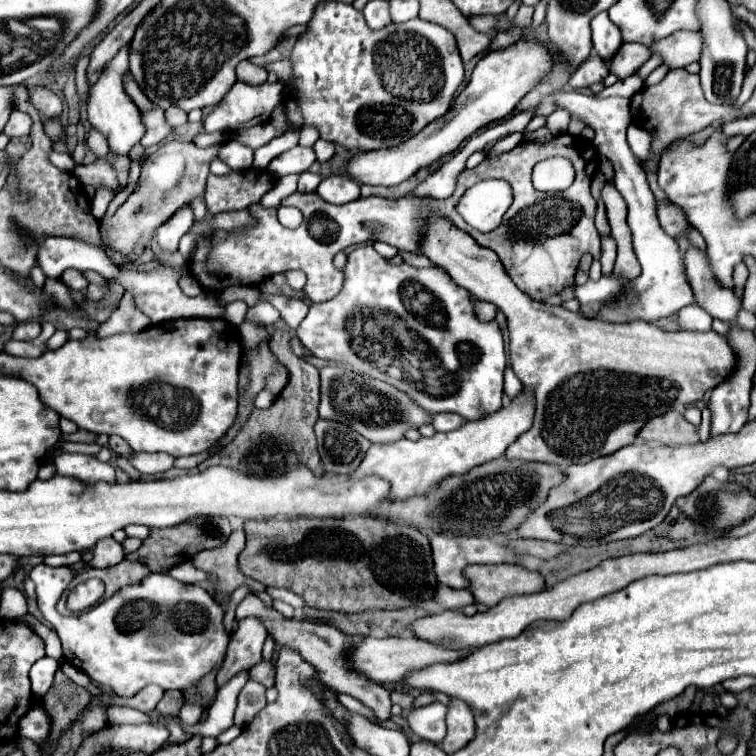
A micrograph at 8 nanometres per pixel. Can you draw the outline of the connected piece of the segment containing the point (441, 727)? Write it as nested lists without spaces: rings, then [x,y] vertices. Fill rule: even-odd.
[[[434,702],[430,706],[414,708],[414,712],[408,718],[408,724],[412,732],[424,740],[430,740],[434,744],[440,744],[446,736],[446,714],[448,708],[440,702]]]

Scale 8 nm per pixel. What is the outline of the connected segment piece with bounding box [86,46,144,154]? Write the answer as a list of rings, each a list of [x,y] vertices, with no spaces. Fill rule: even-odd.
[[[124,46],[102,70],[100,78],[96,84],[90,86],[88,92],[88,102],[86,102],[86,114],[88,114],[88,122],[100,130],[108,142],[110,148],[118,154],[128,154],[130,148],[140,142],[140,138],[144,136],[144,126],[140,122],[140,110],[138,106],[130,100],[130,96],[124,92],[124,74],[128,72],[128,46]]]

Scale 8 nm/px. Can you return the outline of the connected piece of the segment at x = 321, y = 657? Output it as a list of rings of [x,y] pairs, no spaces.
[[[248,594],[236,606],[236,620],[248,618],[248,616],[260,618],[268,630],[268,636],[272,636],[272,640],[278,646],[286,646],[290,650],[296,650],[306,662],[310,662],[316,668],[320,682],[324,682],[326,686],[330,686],[338,694],[354,696],[358,702],[362,702],[366,708],[372,710],[372,714],[376,716],[376,722],[390,720],[390,716],[392,716],[390,714],[390,706],[392,706],[390,692],[380,684],[374,684],[370,680],[362,680],[362,676],[354,676],[354,672],[350,672],[350,668],[346,668],[346,664],[342,664],[342,648],[346,648],[346,644],[350,644],[352,636],[346,636],[346,634],[338,632],[338,628],[328,626],[328,624],[316,624],[316,622],[296,620],[296,618],[286,620],[280,612],[276,612],[274,608],[268,608],[256,594]]]

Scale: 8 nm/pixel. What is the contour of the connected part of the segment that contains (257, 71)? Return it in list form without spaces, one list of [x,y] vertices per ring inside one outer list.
[[[244,60],[236,66],[236,76],[238,76],[238,80],[242,80],[246,84],[262,84],[262,82],[266,82],[268,72],[262,66],[256,66],[250,60]]]

